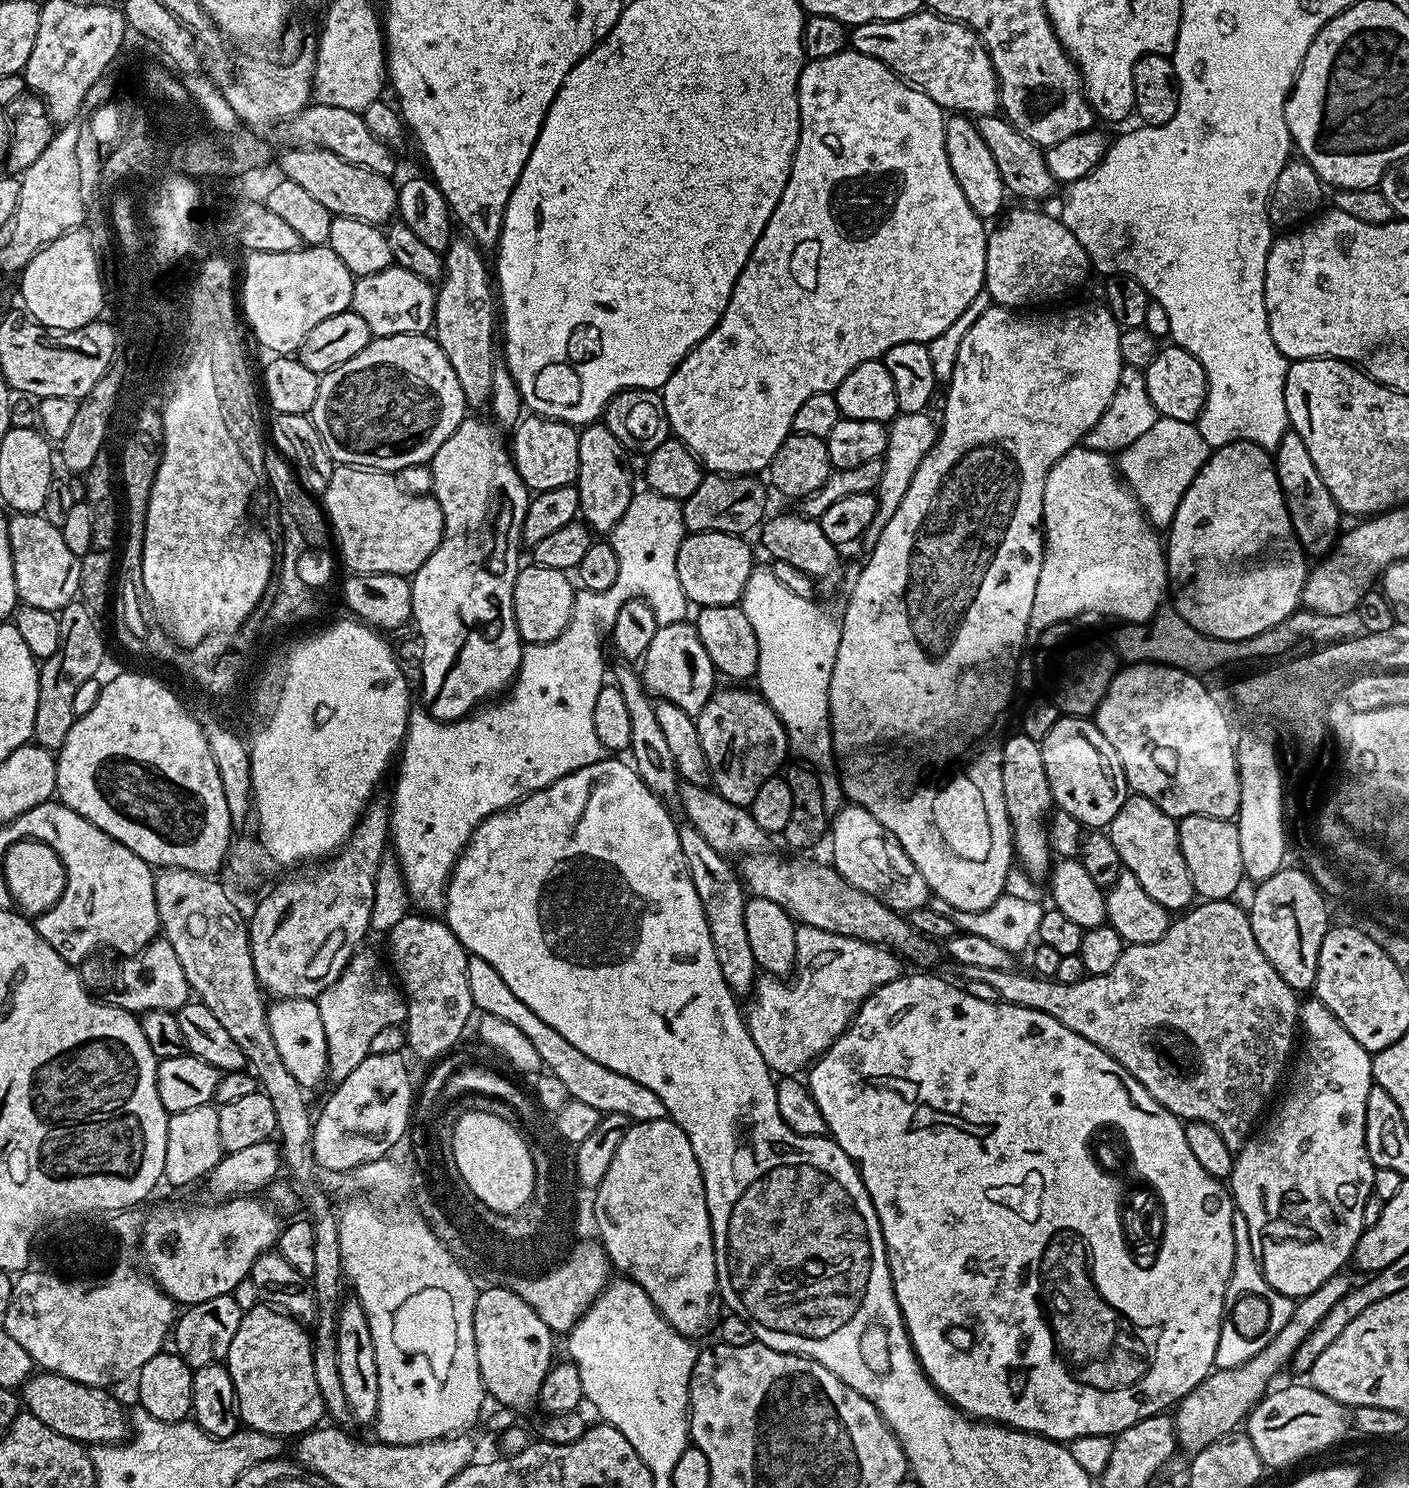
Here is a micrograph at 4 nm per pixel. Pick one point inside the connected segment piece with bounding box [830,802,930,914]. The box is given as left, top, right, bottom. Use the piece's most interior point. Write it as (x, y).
(865, 854)

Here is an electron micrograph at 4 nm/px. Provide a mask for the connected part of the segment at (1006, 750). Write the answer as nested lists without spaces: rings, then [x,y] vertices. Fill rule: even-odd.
[[[1015,734],[1002,744],[1002,794],[1006,798],[1008,820],[1012,824],[1012,846],[1015,859],[1032,876],[1047,877],[1054,856],[1048,846],[1046,813],[1053,807],[1046,766],[1042,766],[1040,744],[1034,738]]]

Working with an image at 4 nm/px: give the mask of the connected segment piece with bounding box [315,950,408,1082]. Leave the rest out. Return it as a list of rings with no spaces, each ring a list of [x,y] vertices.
[[[357,951],[349,964],[342,970],[340,977],[315,999],[318,1014],[322,1018],[322,1030],[326,1030],[328,1076],[331,1079],[334,1078],[333,1081],[336,1082],[344,1080],[346,1074],[352,1073],[370,1055],[370,1041],[385,1026],[403,1025],[408,1019],[408,1002],[404,998],[399,983],[394,979],[393,973],[386,967],[383,959],[380,961],[374,953],[364,951]]]

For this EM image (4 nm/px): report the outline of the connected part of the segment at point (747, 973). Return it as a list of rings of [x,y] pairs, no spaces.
[[[684,822],[678,827],[678,842],[682,842],[682,858],[686,858],[686,866],[690,870],[690,882],[694,882],[694,890],[698,890],[698,902],[702,902],[702,910],[706,914],[706,926],[710,926],[710,942],[714,942],[714,954],[718,954],[718,966],[722,970],[722,978],[726,978],[728,987],[732,989],[733,993],[744,994],[751,993],[757,979],[758,979],[758,969],[756,966],[756,959],[754,958],[754,953],[750,950],[750,942],[746,935],[746,920],[744,918],[744,901],[746,899],[746,889],[738,875],[737,869],[732,868],[727,859],[718,854],[718,850],[714,850],[714,846],[710,846],[710,842],[706,842],[706,838],[702,838],[702,834],[698,834],[698,830],[694,830],[691,824]]]

